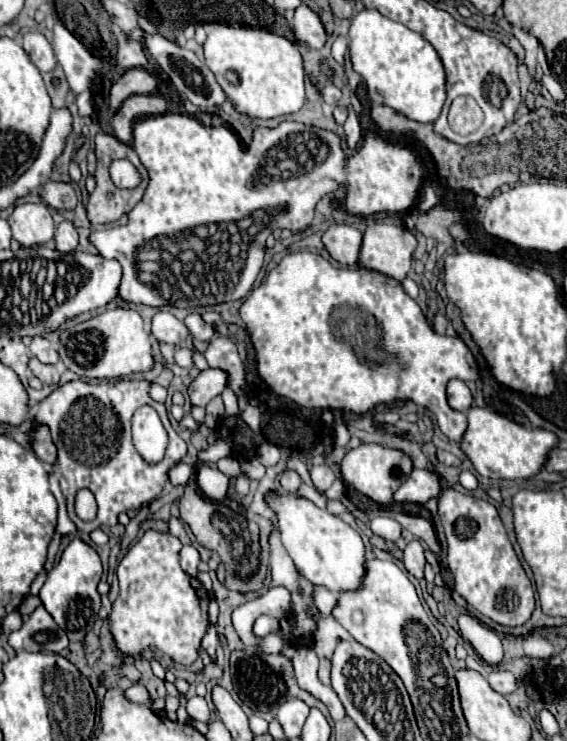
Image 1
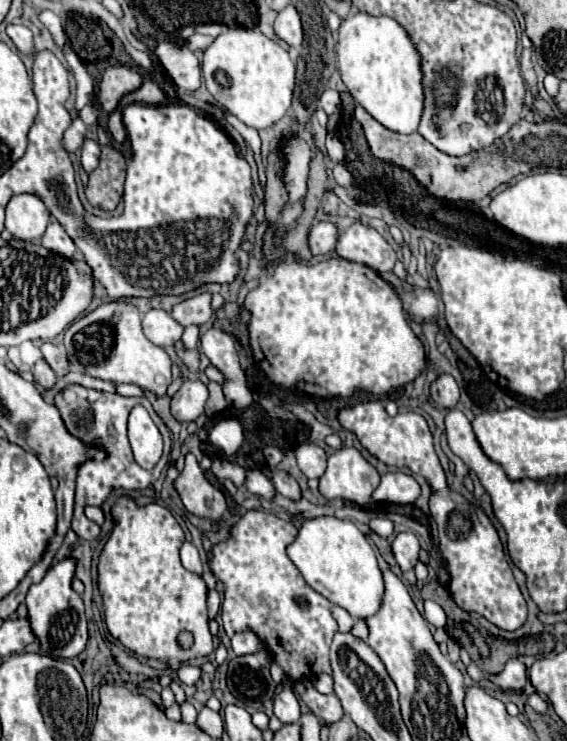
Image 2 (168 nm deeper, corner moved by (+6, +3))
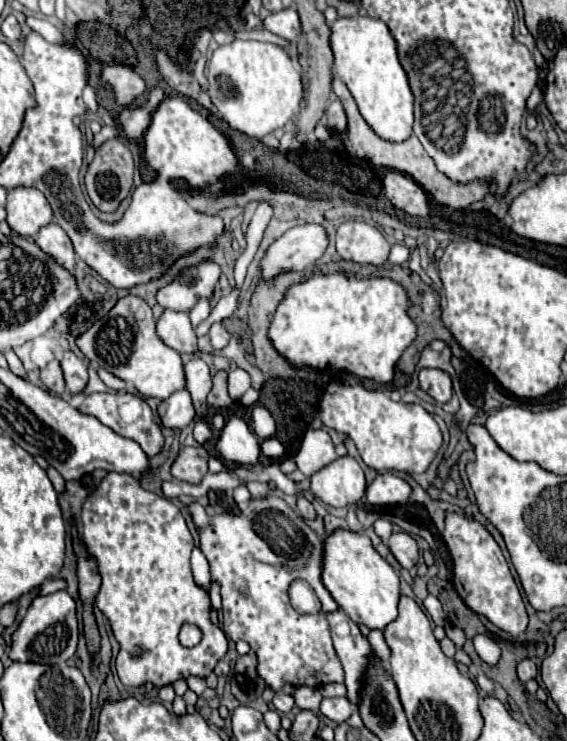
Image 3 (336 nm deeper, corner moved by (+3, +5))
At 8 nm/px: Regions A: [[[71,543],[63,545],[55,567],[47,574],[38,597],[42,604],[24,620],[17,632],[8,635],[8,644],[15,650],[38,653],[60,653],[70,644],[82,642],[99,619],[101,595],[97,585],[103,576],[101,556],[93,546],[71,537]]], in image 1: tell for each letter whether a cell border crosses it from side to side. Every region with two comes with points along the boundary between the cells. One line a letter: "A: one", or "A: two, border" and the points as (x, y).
A: two, border (41, 604), (55, 623), (66, 632), (70, 643)

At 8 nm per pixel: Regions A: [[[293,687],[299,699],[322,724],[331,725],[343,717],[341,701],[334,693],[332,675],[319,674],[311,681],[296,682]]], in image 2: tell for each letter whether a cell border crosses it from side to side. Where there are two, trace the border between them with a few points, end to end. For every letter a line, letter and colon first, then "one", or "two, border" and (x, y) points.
A: two, border (311, 681), (311, 684), (319, 692), (325, 694), (333, 693)

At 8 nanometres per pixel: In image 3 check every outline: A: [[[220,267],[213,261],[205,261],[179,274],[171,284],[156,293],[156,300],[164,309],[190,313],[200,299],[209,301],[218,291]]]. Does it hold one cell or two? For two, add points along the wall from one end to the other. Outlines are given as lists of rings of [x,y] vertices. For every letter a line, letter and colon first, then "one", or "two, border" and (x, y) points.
A: one

